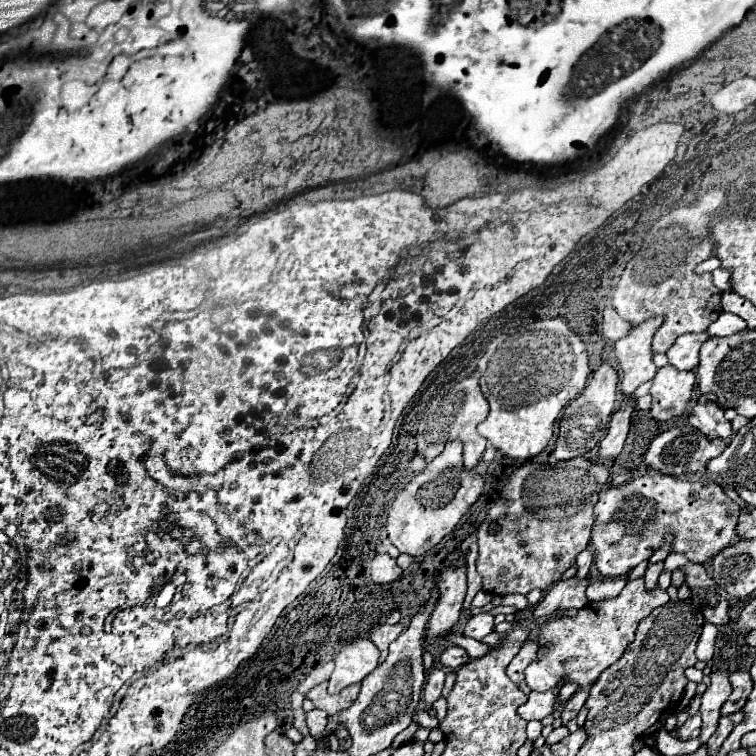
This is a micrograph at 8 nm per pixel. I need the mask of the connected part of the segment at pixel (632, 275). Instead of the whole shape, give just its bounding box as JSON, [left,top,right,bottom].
[614,186,726,352]

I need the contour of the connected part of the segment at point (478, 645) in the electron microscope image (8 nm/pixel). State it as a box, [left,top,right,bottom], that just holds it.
[450,636,490,659]

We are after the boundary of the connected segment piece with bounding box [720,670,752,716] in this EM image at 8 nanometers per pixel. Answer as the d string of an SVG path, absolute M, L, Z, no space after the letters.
M744 670L732 672L732 674L730 674L730 684L732 684L734 690L732 690L732 694L728 696L728 700L724 702L722 710L720 710L722 716L728 716L728 714L734 714L736 710L740 710L740 708L746 704L750 692L752 692L752 678L750 678L750 674L744 672Z

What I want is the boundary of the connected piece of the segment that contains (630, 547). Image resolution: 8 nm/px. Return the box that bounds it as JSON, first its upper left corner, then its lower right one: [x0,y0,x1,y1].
[590,474,740,578]

